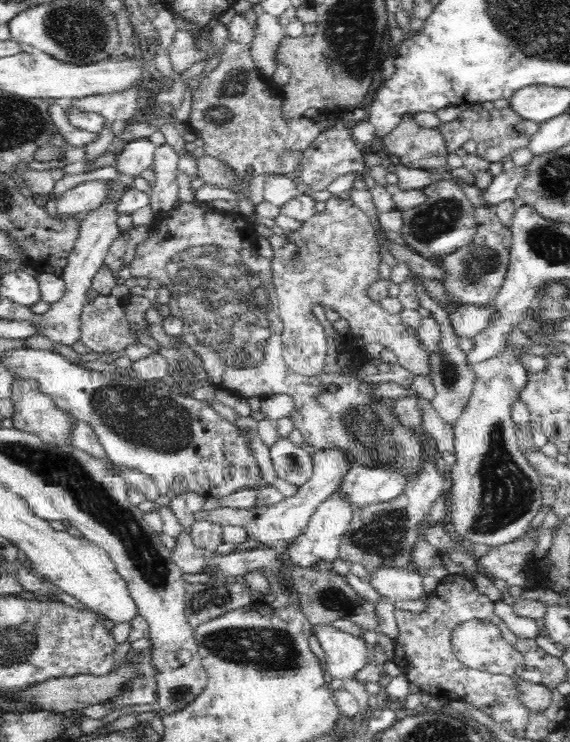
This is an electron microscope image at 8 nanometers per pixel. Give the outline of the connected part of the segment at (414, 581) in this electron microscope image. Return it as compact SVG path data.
M380 568L369 574L369 582L382 596L395 602L422 600L428 605L428 596L422 585L422 576L403 568Z

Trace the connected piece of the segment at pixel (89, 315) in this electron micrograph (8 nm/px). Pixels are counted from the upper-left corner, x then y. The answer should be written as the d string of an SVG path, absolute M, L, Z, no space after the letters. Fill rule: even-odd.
M93 295L83 307L80 340L92 352L112 354L137 341L123 303L115 296Z

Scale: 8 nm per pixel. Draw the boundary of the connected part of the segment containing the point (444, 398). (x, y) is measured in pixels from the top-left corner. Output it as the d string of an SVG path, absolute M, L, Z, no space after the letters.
M444 316L444 318L438 318L438 322L441 329L439 345L435 351L429 353L428 377L436 388L436 394L430 403L440 418L453 426L470 399L476 376L471 364L467 361L467 353L458 345L459 336L454 332L450 318Z

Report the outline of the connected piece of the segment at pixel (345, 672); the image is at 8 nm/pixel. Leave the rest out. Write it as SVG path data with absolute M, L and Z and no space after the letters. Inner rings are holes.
M329 624L313 626L312 632L324 649L325 671L333 679L352 679L356 672L370 662L363 636L340 632Z

